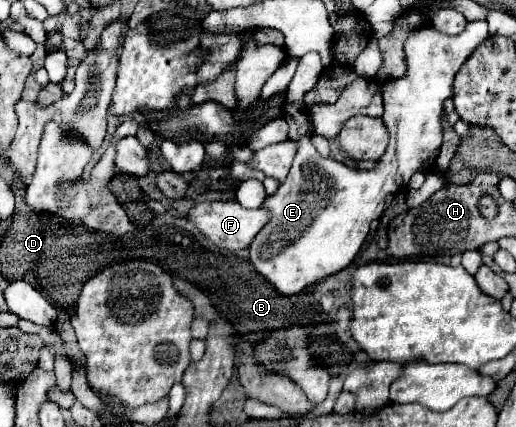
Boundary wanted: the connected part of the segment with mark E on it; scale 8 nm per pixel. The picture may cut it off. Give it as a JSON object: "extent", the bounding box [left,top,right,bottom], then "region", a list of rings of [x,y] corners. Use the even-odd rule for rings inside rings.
{"extent":[250,21,488,295],"region":[[[470,21],[466,29],[458,35],[442,35],[440,31],[434,31],[432,25],[424,25],[418,31],[410,33],[406,43],[404,43],[404,53],[406,53],[406,75],[402,79],[390,79],[382,83],[382,97],[384,97],[384,115],[382,121],[388,129],[388,149],[380,157],[378,165],[370,171],[354,171],[352,167],[334,161],[330,157],[320,157],[316,153],[316,147],[312,145],[310,137],[310,121],[306,119],[306,105],[304,105],[304,95],[316,85],[320,73],[322,73],[322,63],[316,53],[308,53],[300,59],[298,69],[286,89],[286,121],[290,125],[290,141],[298,145],[292,169],[288,173],[288,179],[280,185],[280,189],[272,195],[266,195],[262,207],[272,213],[270,221],[254,241],[250,243],[250,261],[256,267],[258,273],[262,273],[282,295],[296,295],[304,287],[314,285],[316,281],[330,277],[344,267],[352,263],[356,253],[360,251],[368,231],[370,223],[382,215],[386,209],[386,203],[390,195],[396,195],[398,191],[408,187],[408,181],[414,173],[426,171],[428,167],[434,165],[440,145],[442,145],[442,111],[444,111],[444,101],[452,97],[452,81],[462,63],[468,59],[468,55],[478,47],[488,37],[488,23],[486,21]]]}

